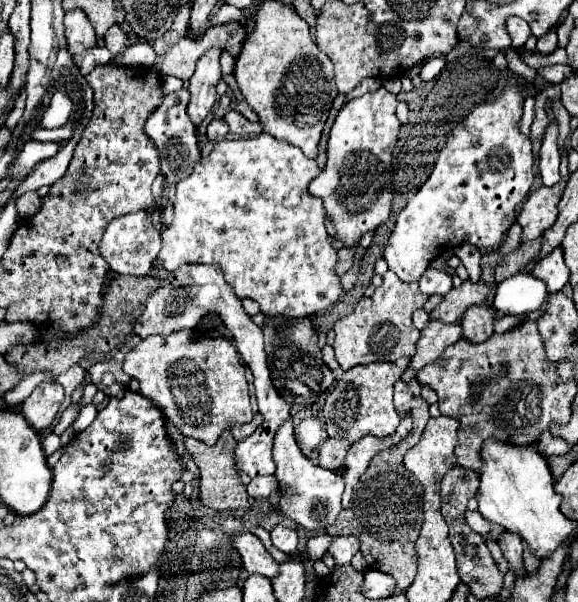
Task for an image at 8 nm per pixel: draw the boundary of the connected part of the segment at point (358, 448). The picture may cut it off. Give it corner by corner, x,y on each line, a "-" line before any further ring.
405,416
405,418
401,418
401,424
399,424
397,432
393,436
389,436
389,438
379,440
379,438
373,438
373,436
365,436
365,438
357,440
349,448
349,452
345,456
345,462
343,462
343,468
341,468
341,470
345,470
343,478
347,482
347,490
353,490
353,486
359,482
361,474
367,470
371,458
375,454
379,454
381,450
385,450
385,448
389,448
393,444
399,444
401,438
405,438
405,434
411,430
411,426
413,426
411,416

